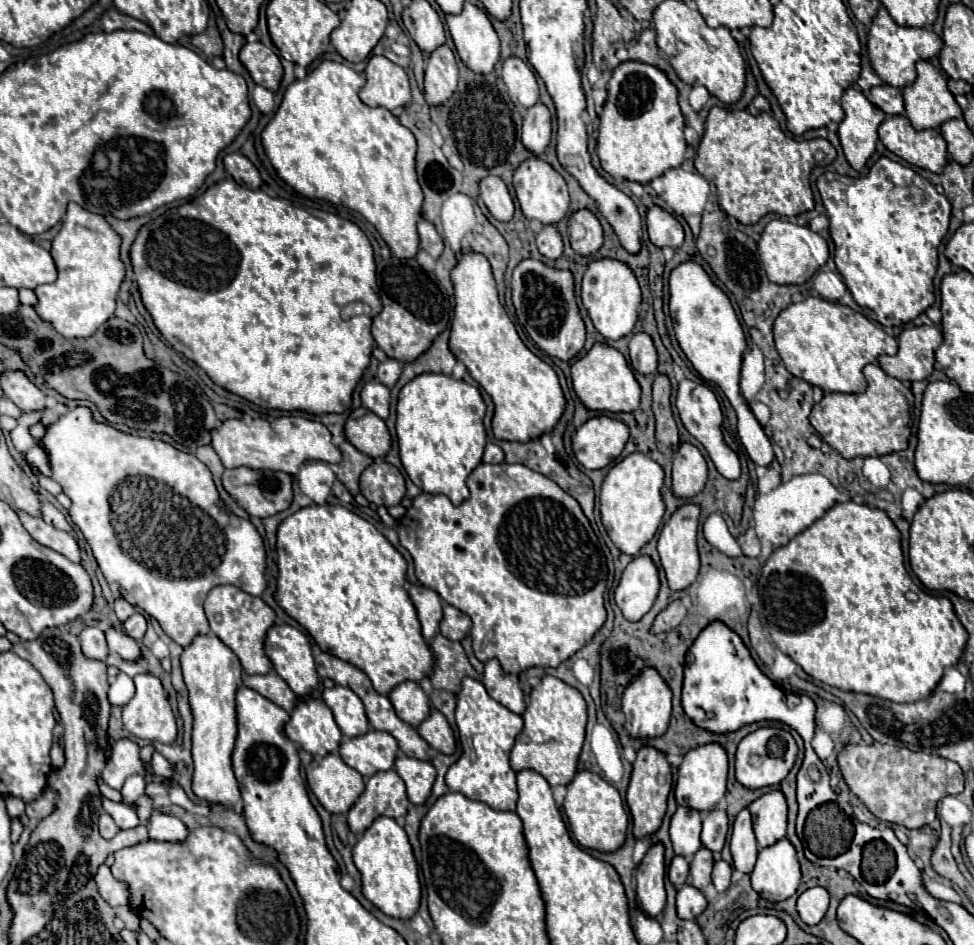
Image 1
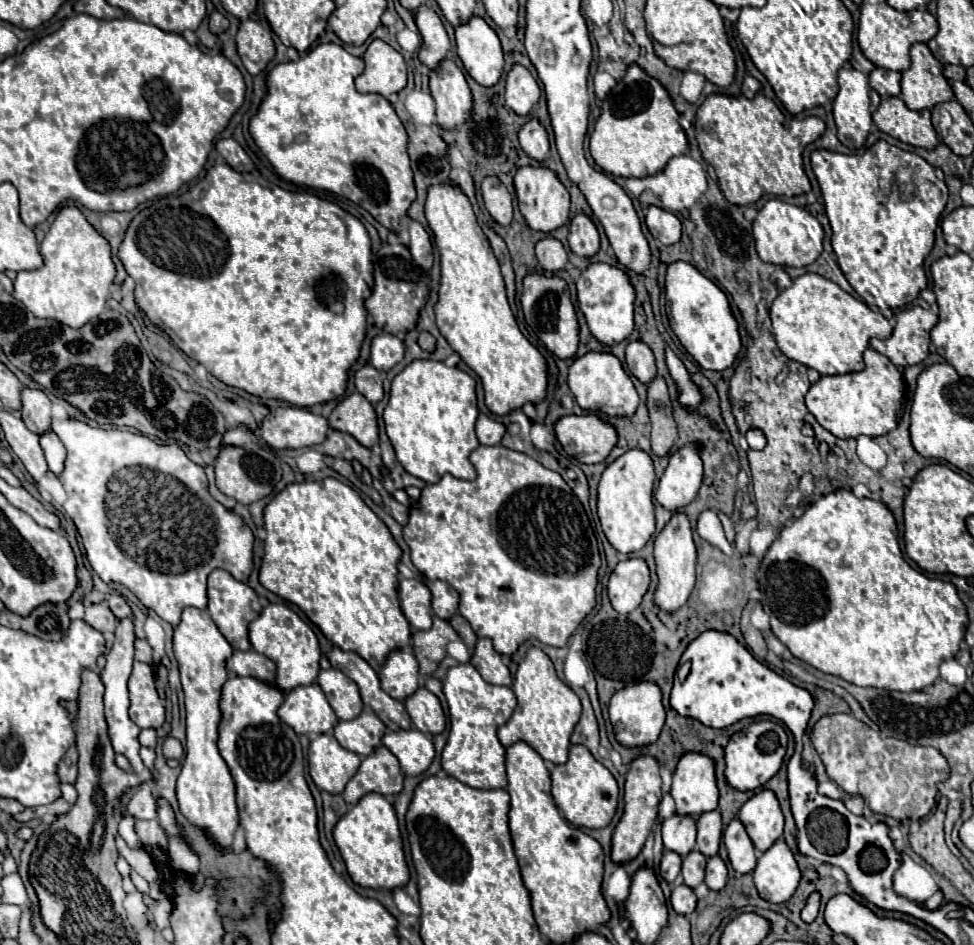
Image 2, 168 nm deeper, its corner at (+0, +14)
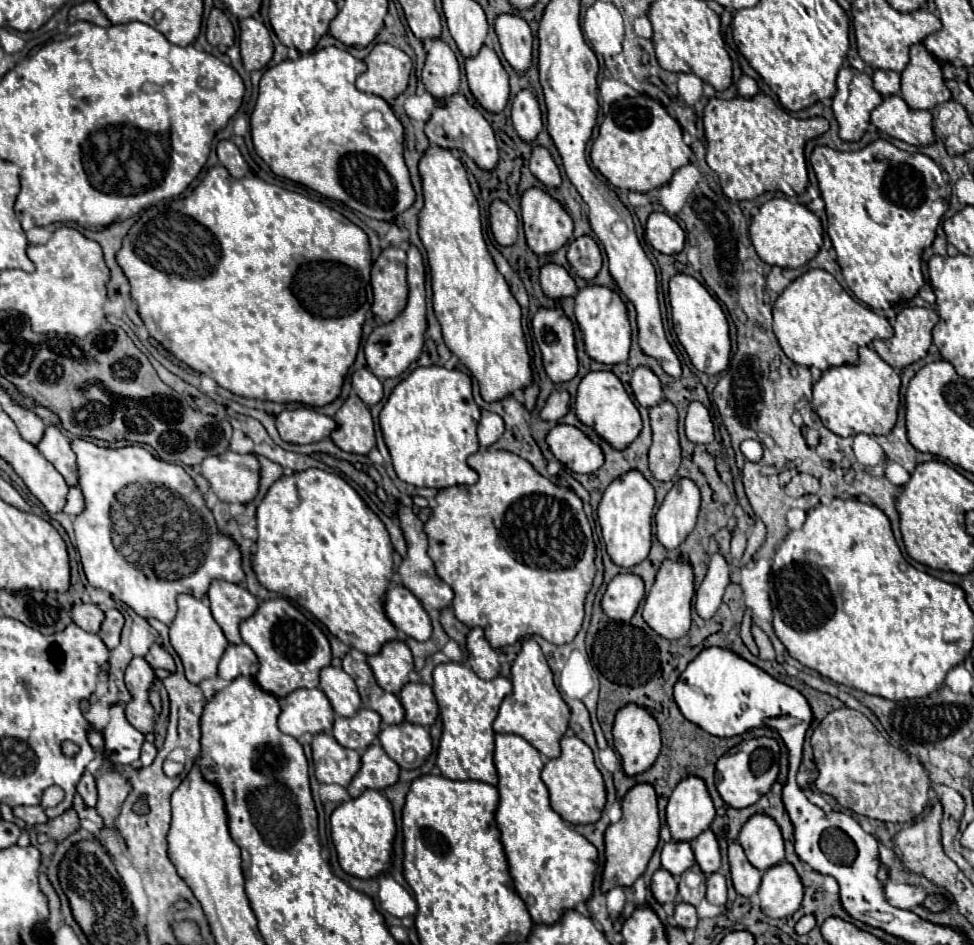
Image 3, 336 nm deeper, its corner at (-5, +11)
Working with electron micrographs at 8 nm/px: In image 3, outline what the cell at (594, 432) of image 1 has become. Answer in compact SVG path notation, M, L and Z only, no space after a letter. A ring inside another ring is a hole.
M557 424L547 436L547 444L557 460L579 474L595 472L605 462L601 446L593 442L583 430L569 424Z

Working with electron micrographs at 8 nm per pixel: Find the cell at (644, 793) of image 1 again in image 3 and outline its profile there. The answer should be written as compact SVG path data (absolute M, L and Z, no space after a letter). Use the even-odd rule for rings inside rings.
M635 784L623 798L623 816L617 824L611 824L605 832L605 868L603 868L603 892L615 886L631 886L647 868L647 862L659 842L659 808L657 792L653 784Z

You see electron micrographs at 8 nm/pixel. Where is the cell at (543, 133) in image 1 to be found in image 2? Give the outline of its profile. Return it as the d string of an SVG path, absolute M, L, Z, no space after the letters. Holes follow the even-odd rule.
M528 119L526 125L520 129L518 137L520 137L520 145L528 157L532 157L534 161L544 161L544 157L548 153L548 135L536 119Z

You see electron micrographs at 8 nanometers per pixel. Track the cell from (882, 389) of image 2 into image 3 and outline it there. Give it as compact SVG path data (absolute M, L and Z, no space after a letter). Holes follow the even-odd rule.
M859 348L859 366L837 366L823 372L821 380L813 386L813 398L811 404L821 418L823 426L835 432L837 436L857 436L857 434L871 434L871 436L885 436L893 430L897 422L897 408L899 408L899 388L901 378L885 360L879 358L879 354L871 348Z

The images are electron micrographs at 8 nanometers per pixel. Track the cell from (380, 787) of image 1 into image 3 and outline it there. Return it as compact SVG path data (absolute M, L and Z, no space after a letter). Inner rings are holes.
M371 744L363 758L361 758L361 770L347 786L347 792L351 798L359 798L365 790L385 790L393 786L399 780L401 768L379 748L379 744Z

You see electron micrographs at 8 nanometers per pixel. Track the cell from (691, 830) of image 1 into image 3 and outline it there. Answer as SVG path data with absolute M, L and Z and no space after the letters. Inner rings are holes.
M669 840L663 846L661 866L669 870L673 876L681 876L693 864L695 864L695 854L691 852L691 842L683 840L683 844L675 844L673 840Z

